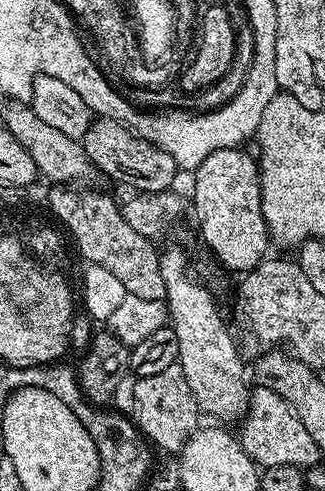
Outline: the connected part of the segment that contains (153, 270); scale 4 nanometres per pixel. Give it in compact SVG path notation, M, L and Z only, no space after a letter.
M58 185L53 188L54 192L50 195L50 211L49 214L53 216L55 220L65 230L68 232L69 238L72 240L73 246L74 243L76 246L78 246L78 251L80 254L83 255L84 258L86 258L85 262L87 264L91 263L99 263L100 265L104 265L104 269L109 269L118 280L120 280L120 285L124 285L124 289L126 290L126 294L128 295L135 295L136 297L144 297L144 301L154 301L159 302L162 300L165 300L166 298L166 289L164 285L164 278L163 274L160 273L160 259L159 259L159 248L154 248L149 238L145 235L141 235L140 233L136 233L136 229L131 229L128 226L128 223L124 221L124 217L122 216L121 208L119 207L119 204L116 202L114 204L114 199L110 195L105 195L102 191L78 191L82 189L75 189L73 186L70 185Z

